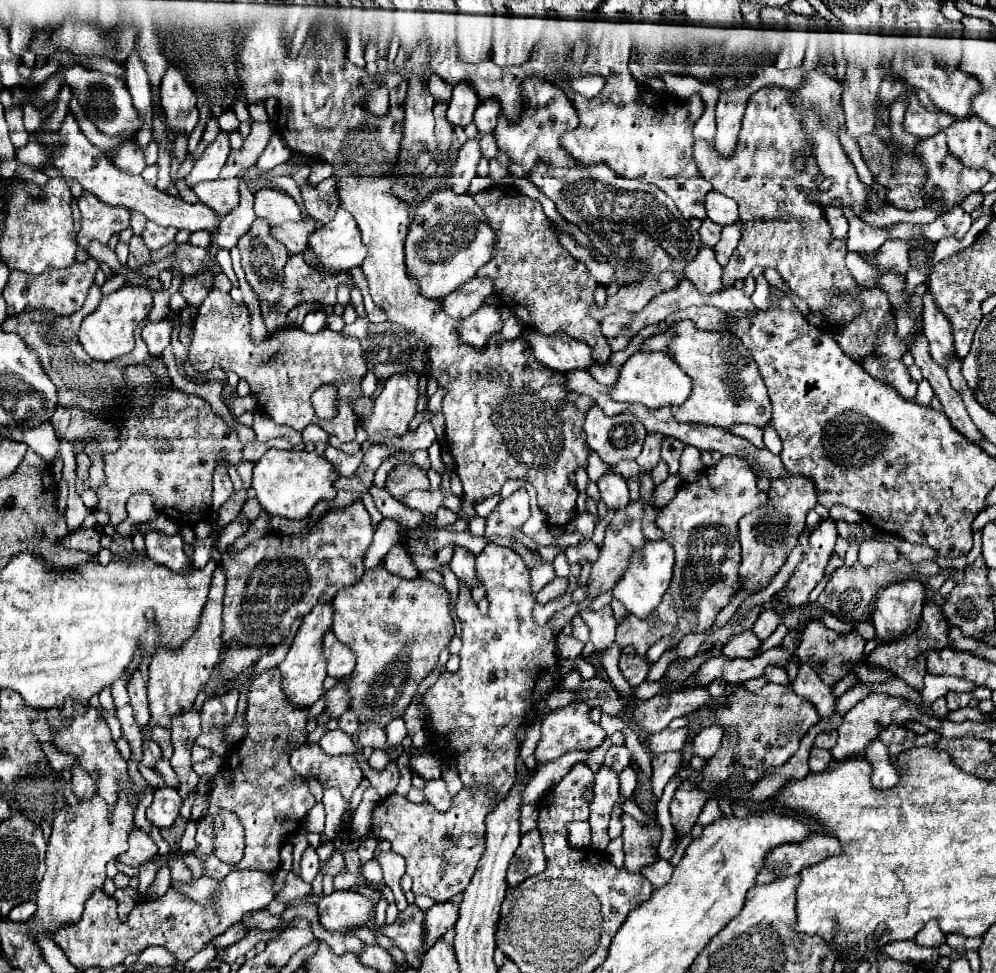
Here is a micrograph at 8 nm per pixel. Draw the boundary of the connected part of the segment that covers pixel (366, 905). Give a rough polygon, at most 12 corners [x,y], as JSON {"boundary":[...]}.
{"boundary":[[353,890],[319,902],[329,932],[367,926],[375,902]]}

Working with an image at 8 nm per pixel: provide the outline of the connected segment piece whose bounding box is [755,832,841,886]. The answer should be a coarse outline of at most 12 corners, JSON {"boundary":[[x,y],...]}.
{"boundary":[[811,832],[765,856],[757,886],[841,854],[837,838]]}

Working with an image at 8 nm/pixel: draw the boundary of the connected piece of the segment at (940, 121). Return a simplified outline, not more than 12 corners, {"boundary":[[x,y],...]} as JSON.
{"boundary":[[907,90],[903,126],[915,138],[929,138],[955,118],[929,114],[917,100],[915,90]]}

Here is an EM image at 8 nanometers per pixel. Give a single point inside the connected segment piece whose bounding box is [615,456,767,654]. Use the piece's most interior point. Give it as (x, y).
(700, 523)

